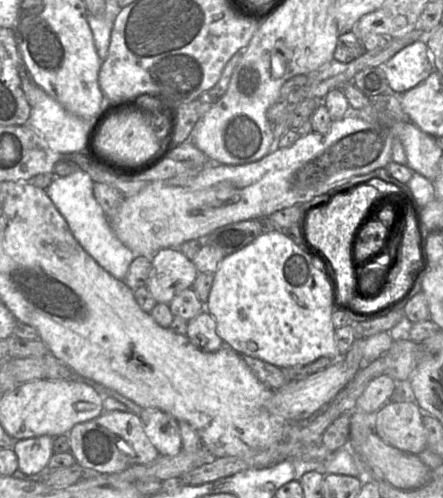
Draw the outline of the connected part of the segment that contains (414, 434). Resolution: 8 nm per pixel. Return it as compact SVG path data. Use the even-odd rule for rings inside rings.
M391 400L375 413L374 432L388 445L418 455L427 449L423 416L415 402Z

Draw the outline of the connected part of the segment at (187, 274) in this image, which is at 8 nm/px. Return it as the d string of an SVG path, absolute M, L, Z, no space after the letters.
M166 248L151 256L147 288L158 303L168 304L182 290L191 288L198 271L178 248Z

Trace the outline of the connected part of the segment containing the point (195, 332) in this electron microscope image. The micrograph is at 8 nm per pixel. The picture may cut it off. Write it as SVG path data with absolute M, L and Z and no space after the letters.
M207 311L188 321L186 336L195 347L204 352L215 352L224 346L216 332L216 322Z

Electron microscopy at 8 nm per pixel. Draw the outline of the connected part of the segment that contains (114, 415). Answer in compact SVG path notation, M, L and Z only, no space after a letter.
M104 411L96 418L76 424L67 435L76 463L99 473L120 472L135 464L152 462L160 456L146 435L140 416L131 412Z

